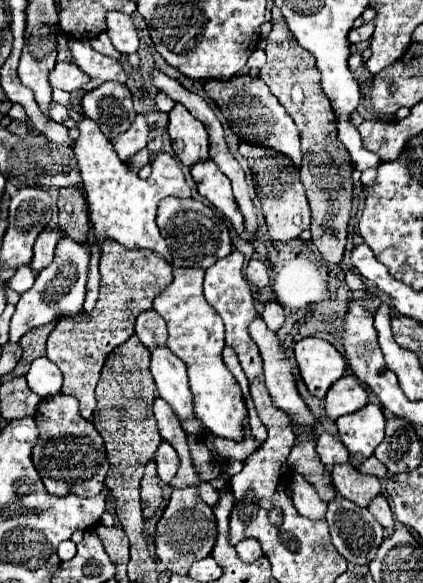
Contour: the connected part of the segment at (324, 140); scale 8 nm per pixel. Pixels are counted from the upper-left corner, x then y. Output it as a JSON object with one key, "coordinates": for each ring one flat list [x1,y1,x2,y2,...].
{"coordinates":[[284,19,272,23,272,31,266,39,268,61,260,69,260,79,270,87,272,95,284,105,294,119,302,141,302,165,300,179,306,189,306,197,312,209,312,243,330,263,340,263,346,247,346,229,352,209,352,161,348,149,340,143,336,133,336,115,320,87,320,71,304,47,300,47,290,35]]}

